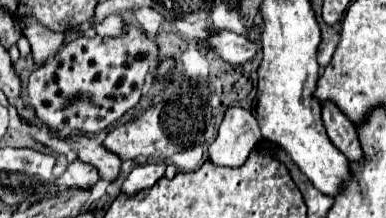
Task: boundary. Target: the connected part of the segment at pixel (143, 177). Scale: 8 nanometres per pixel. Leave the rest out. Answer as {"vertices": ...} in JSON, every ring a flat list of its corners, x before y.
{"vertices":[[143,164,143,166,135,166,131,170,131,174,127,176,127,180,121,186,123,194,137,194,143,188,151,188,165,172,165,164]]}

